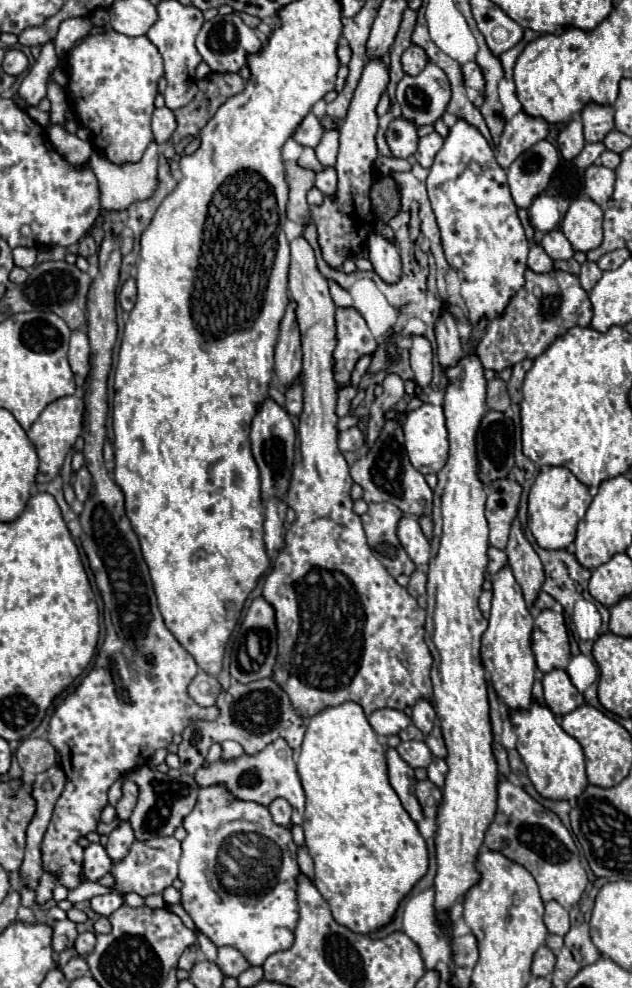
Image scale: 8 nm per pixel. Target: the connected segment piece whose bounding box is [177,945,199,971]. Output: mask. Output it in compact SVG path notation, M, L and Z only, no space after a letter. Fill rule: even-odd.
M193 945L193 947L189 947L183 955L181 955L181 959L179 959L179 969L185 969L185 971L191 971L191 967L195 965L195 961L199 959L199 951L197 951L197 947Z

